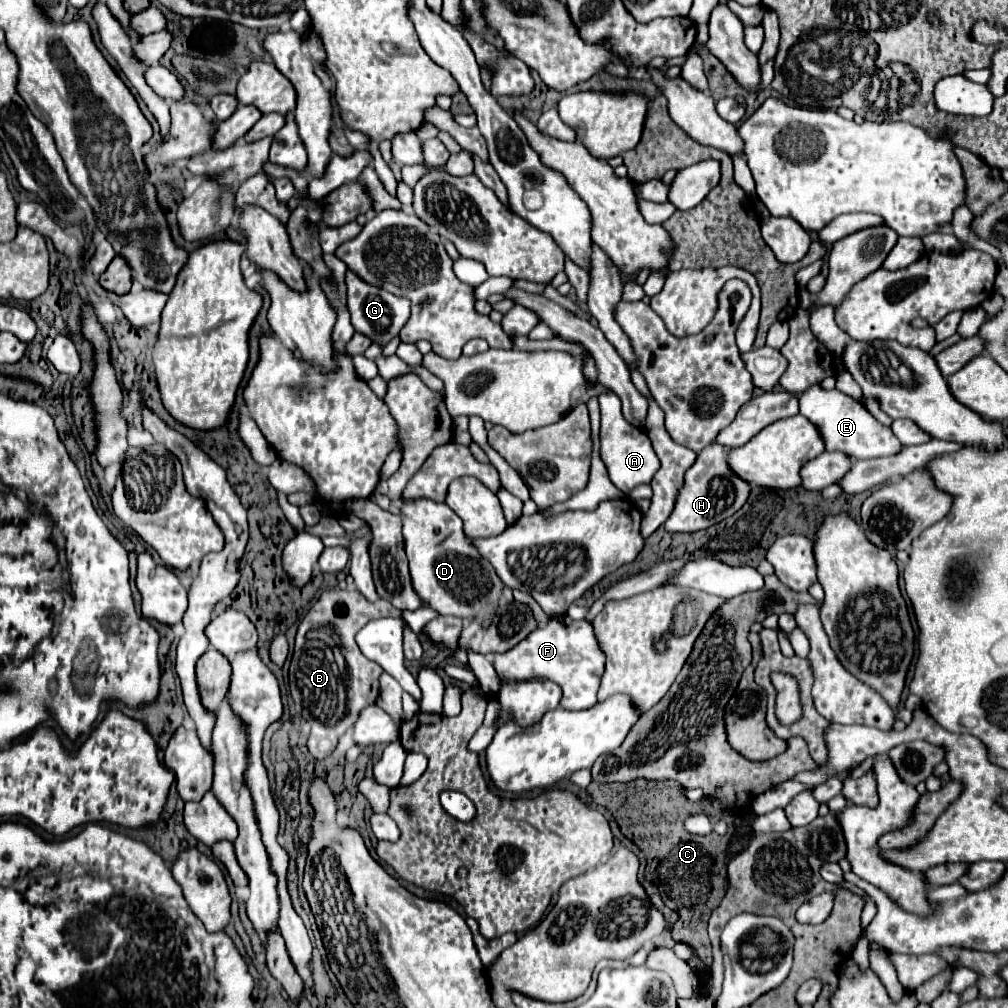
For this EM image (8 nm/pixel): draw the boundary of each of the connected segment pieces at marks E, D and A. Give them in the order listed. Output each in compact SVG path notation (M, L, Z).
M821 384L809 386L805 394L799 396L799 412L819 428L827 450L841 450L853 458L879 458L901 450L901 444L895 434L891 434L891 428L879 424L861 402L855 402L851 396L835 388L825 390Z
M431 498L403 500L401 518L413 588L419 598L443 616L475 618L487 626L495 614L503 582L463 534L461 518L447 504Z
M607 392L599 396L599 406L601 406L601 460L605 462L609 470L611 482L623 492L629 494L635 486L649 484L655 472L659 470L659 458L651 446L651 440L647 438L647 432L643 428L631 426L623 414L621 414L621 402L617 394Z

